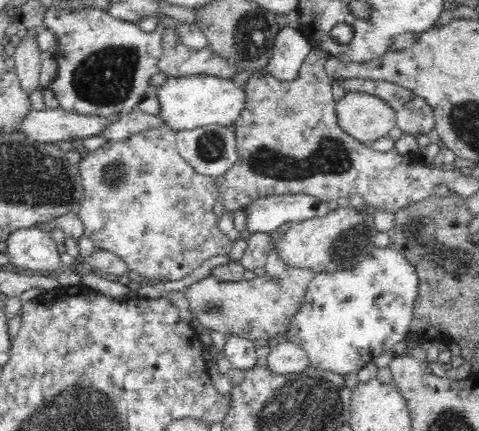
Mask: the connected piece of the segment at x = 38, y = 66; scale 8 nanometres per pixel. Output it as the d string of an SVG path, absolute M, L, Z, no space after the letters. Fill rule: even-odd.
M32 32L18 44L13 60L22 87L32 94L39 87L40 70L42 70L42 50Z

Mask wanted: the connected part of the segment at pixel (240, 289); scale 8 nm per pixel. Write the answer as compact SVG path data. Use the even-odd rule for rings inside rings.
M272 233L274 248L264 266L264 276L247 276L240 281L219 281L213 276L194 282L185 288L194 321L200 322L208 332L221 332L238 335L255 341L284 336L289 332L292 318L304 304L307 288L315 274L310 271L296 270L285 265L275 253L275 244L282 234Z

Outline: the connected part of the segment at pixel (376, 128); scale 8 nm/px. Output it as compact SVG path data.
M347 92L336 106L339 126L365 144L397 127L397 113L385 100L366 92Z

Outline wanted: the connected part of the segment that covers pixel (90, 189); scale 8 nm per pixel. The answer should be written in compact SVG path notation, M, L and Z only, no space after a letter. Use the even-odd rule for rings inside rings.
M170 127L152 128L124 140L106 141L98 149L86 151L77 157L77 161L79 162L78 167L80 167L84 189L86 190L84 202L82 202L82 206L78 212L79 218L83 222L84 236L93 240L97 249L104 249L120 256L120 258L130 265L130 270L156 282L161 280L180 280L180 278L192 274L202 262L206 262L206 260L210 260L214 256L228 254L233 245L228 235L224 234L217 225L221 188L217 186L216 180L198 174L190 166L190 163L182 158L177 149L176 135L177 131Z

